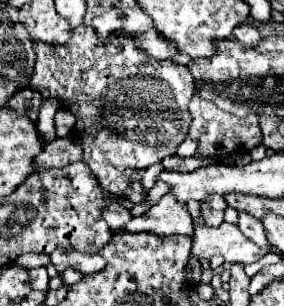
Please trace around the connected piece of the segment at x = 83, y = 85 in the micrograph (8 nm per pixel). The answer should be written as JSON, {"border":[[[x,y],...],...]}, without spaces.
{"border":[[[73,30],[71,40],[63,46],[35,42],[35,70],[29,86],[43,96],[59,98],[69,112],[77,116],[75,134],[85,150],[83,160],[89,164],[91,172],[107,192],[119,194],[131,204],[147,202],[147,190],[139,178],[127,176],[125,168],[147,168],[167,156],[173,156],[177,146],[185,140],[191,124],[189,100],[195,94],[195,78],[191,76],[189,68],[147,56],[131,38],[113,36],[107,44],[99,44],[93,30]]]}

